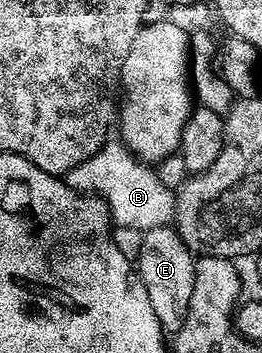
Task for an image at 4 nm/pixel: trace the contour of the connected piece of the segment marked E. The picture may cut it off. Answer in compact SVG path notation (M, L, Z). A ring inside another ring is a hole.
M172 225L146 230L140 238L137 258L135 254L137 275L143 280L143 288L147 288L147 297L151 299L151 308L155 308L162 331L175 332L183 328L191 304L191 288L195 288L195 255Z

